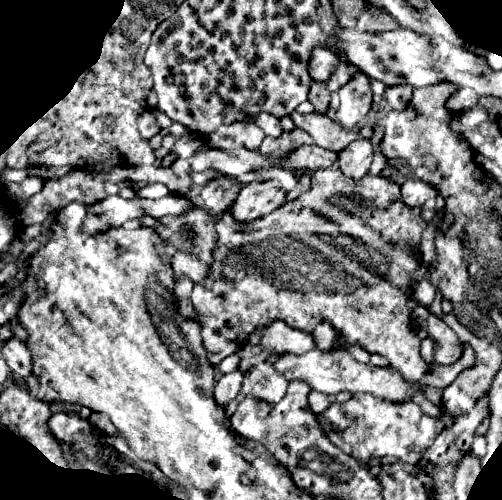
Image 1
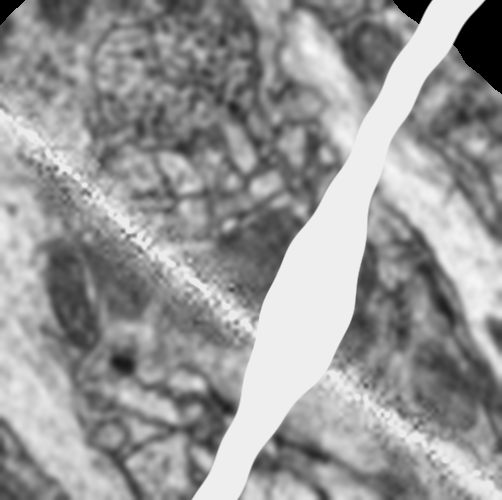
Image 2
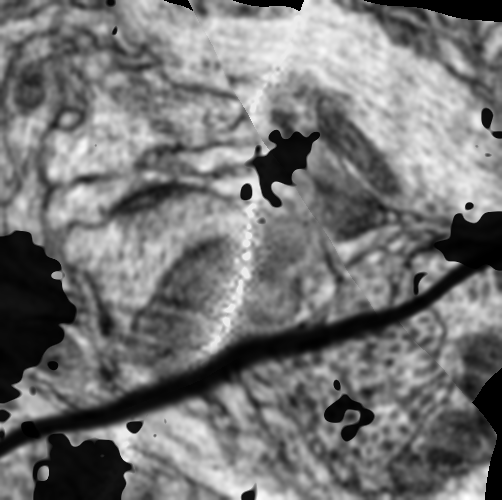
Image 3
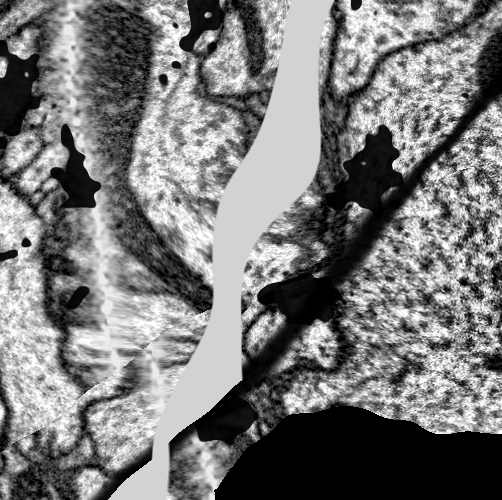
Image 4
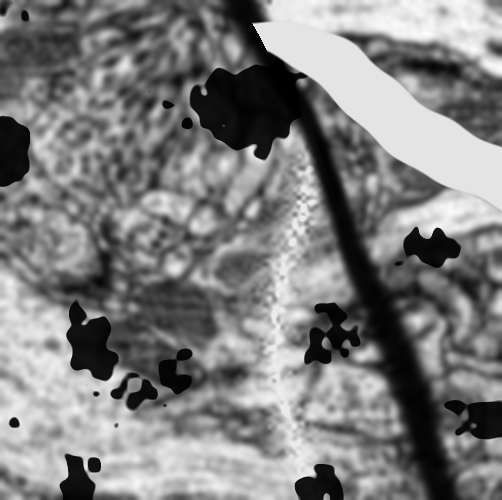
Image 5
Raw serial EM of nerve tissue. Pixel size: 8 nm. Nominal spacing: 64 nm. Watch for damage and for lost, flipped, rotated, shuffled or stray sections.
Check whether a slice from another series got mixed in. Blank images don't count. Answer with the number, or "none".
4

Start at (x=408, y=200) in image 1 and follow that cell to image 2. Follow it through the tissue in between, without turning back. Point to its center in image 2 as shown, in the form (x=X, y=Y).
(x=387, y=275)

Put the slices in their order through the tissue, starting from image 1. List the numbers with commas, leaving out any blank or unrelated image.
1, 3, 2, 5

